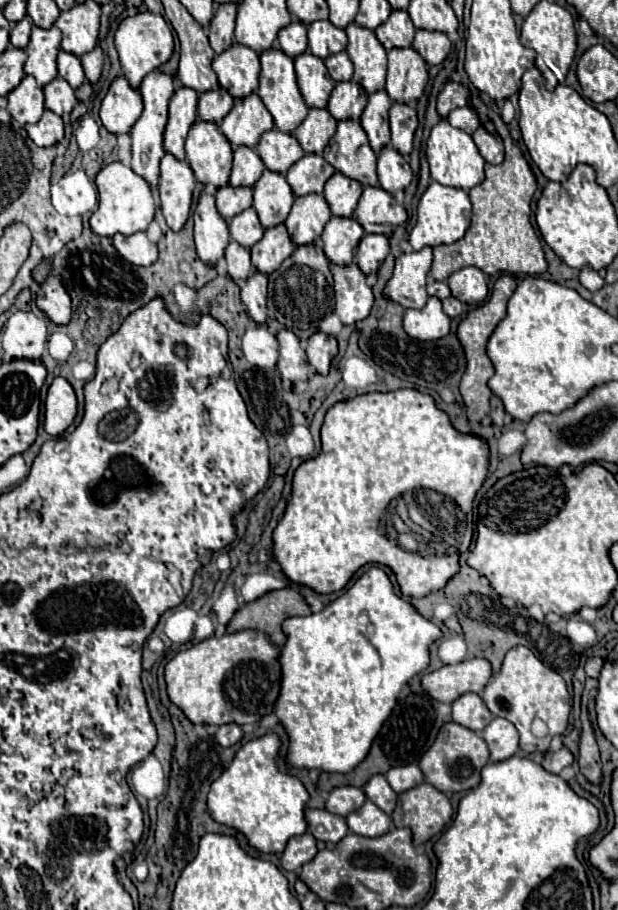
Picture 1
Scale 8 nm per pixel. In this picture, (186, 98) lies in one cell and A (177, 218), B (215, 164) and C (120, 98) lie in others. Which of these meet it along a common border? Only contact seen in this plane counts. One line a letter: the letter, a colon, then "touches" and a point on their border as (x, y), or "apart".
A: touches (175, 155)
B: touches (186, 138)
C: apart

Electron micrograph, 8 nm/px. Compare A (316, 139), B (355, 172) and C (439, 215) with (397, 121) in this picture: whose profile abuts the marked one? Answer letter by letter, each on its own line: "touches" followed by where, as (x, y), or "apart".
A: apart
B: apart
C: apart

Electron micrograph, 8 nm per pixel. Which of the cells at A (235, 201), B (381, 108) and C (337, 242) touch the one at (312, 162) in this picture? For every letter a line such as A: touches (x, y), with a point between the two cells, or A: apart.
A: apart
B: apart
C: apart

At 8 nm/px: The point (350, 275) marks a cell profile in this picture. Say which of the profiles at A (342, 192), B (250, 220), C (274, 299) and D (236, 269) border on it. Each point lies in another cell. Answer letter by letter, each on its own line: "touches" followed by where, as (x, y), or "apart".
A: apart
B: apart
C: touches (332, 286)
D: apart

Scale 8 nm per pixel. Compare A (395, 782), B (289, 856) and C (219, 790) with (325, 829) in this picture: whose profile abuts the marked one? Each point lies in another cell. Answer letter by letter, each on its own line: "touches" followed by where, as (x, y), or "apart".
A: apart
B: touches (312, 835)
C: touches (305, 819)

